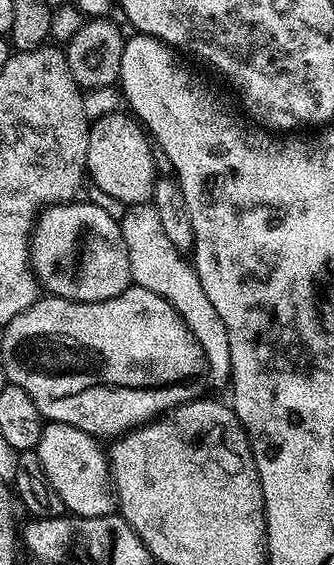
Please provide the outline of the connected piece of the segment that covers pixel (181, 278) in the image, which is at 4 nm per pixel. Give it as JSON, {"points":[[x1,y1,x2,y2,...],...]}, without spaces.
{"points":[[136,203,128,206,125,217,119,220,119,228,125,241,125,249,129,257,131,281,134,286,149,289,149,293,157,293,169,301,185,325,197,337,207,358,209,375,212,380,226,384,231,378,231,358,229,357,229,333,225,329,225,321,213,309,209,297,205,297,205,289,201,289,201,281,197,277,194,266,185,260,184,252,178,251,165,237,165,228,161,225,161,216,157,214,154,203]]}

